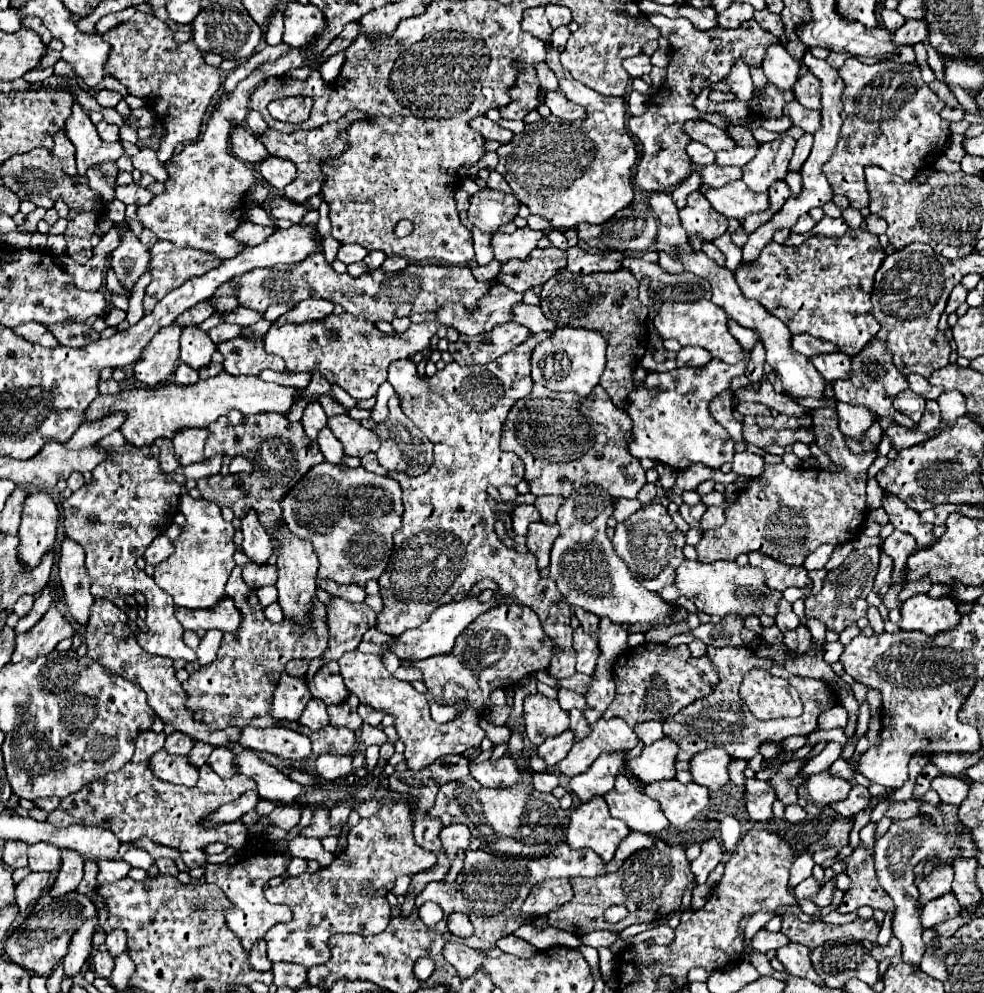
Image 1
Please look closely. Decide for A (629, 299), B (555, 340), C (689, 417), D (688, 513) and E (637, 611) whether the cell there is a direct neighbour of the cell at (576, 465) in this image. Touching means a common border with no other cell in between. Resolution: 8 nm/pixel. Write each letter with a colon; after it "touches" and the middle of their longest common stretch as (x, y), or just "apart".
A: touches (611, 399)
B: touches (566, 390)
C: touches (631, 437)
D: apart
E: touches (589, 485)

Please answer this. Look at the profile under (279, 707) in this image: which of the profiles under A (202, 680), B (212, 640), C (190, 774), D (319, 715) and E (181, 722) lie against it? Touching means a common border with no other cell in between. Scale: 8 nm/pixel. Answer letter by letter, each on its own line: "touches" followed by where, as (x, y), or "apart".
A: touches (271, 701)
B: apart
C: apart
D: touches (304, 709)
E: apart

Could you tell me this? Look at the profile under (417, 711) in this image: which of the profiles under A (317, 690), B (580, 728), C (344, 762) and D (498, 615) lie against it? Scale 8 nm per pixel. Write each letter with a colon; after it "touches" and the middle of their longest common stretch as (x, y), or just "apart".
A: touches (344, 683)
B: apart
C: apart
D: touches (474, 707)

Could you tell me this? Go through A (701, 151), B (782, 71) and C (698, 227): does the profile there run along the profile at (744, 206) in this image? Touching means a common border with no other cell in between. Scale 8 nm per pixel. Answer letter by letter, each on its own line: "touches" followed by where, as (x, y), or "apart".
A: apart
B: apart
C: touches (713, 207)

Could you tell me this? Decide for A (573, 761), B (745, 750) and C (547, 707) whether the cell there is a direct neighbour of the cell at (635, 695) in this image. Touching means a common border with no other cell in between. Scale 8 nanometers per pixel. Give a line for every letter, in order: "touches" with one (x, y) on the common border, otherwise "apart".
A: touches (619, 717)
B: touches (703, 697)
C: apart

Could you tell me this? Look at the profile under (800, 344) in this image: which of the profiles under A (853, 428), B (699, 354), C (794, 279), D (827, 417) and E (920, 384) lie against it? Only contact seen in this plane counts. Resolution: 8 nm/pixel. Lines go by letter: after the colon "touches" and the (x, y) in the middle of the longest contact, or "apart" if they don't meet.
A: apart
B: apart
C: touches (817, 337)
D: apart
E: apart

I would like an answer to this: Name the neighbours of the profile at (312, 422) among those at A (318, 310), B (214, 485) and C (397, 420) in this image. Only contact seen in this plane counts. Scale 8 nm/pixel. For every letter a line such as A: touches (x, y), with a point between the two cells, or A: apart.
A: apart
B: touches (305, 432)
C: apart

